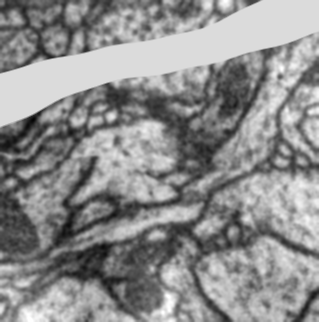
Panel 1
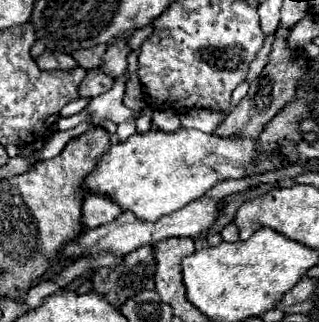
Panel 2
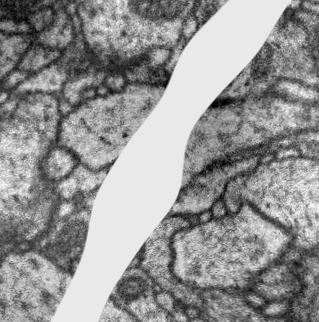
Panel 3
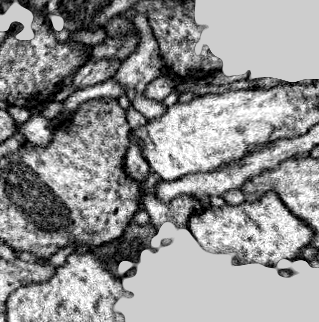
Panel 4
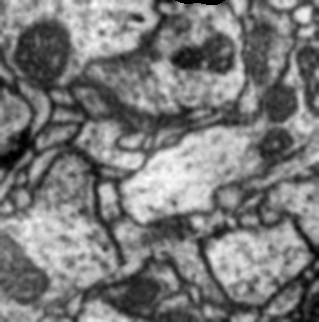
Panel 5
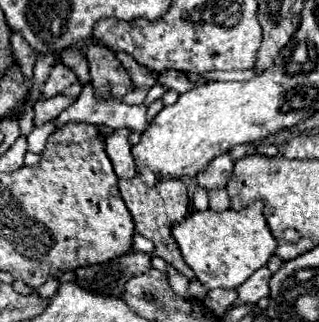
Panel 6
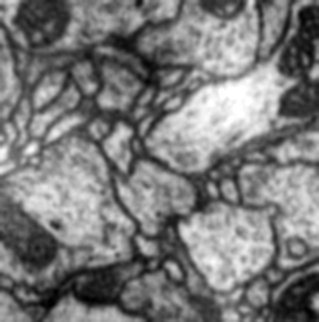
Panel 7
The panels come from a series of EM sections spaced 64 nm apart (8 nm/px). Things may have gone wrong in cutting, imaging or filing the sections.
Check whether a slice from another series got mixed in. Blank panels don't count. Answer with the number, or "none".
none

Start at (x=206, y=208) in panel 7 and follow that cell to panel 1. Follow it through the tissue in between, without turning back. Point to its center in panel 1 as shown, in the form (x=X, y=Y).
(x=257, y=292)

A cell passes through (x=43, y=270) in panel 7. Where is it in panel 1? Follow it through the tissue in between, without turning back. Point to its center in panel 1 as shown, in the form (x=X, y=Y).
(x=20, y=226)

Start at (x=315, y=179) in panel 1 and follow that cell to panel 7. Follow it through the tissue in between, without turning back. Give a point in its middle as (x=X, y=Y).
(x=316, y=214)

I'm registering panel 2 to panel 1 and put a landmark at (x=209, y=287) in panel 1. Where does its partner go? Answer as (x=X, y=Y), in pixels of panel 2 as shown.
(x=198, y=289)

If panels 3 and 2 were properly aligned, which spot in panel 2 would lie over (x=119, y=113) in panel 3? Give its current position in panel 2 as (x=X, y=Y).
(x=173, y=153)

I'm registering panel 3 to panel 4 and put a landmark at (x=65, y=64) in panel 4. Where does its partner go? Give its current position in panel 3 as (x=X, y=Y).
(x=0, y=55)

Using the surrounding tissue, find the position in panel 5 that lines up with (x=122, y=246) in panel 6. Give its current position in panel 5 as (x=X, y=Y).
(x=147, y=266)

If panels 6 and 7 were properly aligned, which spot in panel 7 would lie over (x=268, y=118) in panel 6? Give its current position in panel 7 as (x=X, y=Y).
(x=264, y=124)

